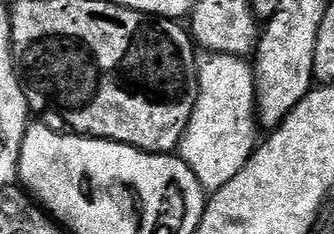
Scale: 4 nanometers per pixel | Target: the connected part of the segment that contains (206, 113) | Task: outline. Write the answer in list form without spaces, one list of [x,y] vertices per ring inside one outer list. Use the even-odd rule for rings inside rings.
[[[209,54],[197,66],[197,101],[193,103],[193,113],[185,127],[181,139],[179,155],[181,161],[195,174],[206,193],[218,192],[243,166],[253,157],[255,151],[255,85],[253,82],[252,67],[239,56],[219,56]]]

